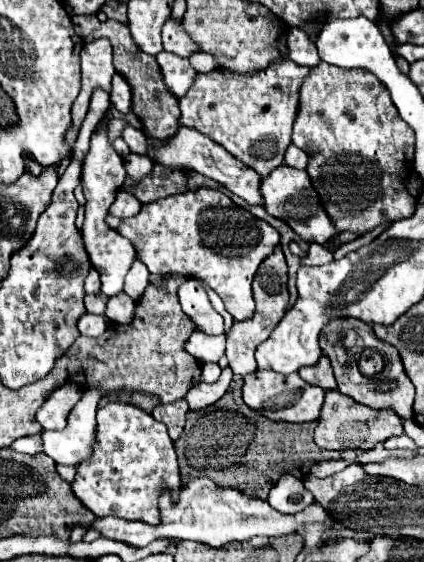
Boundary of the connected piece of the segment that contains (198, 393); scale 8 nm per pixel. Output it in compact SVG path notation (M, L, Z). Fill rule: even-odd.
M228 367L228 369L222 371L222 375L220 375L220 379L218 379L216 383L210 383L210 385L208 385L208 383L200 381L198 385L194 385L185 397L189 409L191 411L202 411L204 407L216 403L216 401L228 391L230 381L232 381L232 371L230 371L230 367Z

